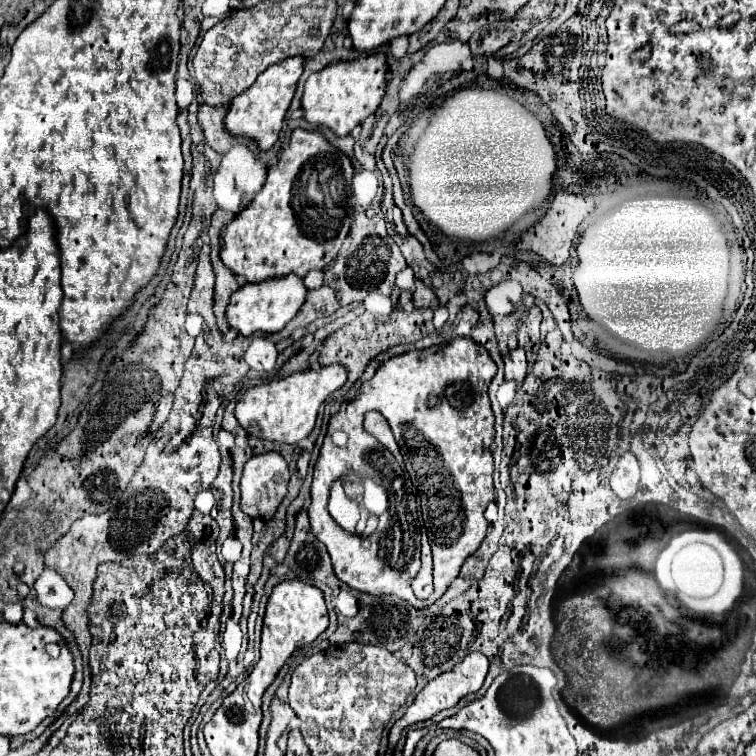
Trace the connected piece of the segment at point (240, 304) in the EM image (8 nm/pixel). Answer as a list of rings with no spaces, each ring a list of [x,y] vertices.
[[[287,274],[285,278],[267,278],[265,282],[247,282],[241,286],[227,306],[227,322],[231,328],[239,330],[243,336],[251,336],[255,332],[279,332],[305,304],[307,288],[303,278],[295,274]]]

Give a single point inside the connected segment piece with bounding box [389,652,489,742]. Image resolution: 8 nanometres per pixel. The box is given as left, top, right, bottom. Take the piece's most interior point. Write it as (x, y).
(445, 691)

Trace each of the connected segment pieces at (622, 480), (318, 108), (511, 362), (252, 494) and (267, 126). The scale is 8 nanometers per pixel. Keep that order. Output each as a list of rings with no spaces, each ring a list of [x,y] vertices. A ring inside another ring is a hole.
[[[625,452],[613,474],[611,474],[611,486],[617,486],[617,490],[613,490],[621,500],[631,500],[637,492],[637,484],[639,484],[639,464],[637,458],[631,452]]]
[[[375,52],[357,60],[333,62],[323,70],[311,74],[305,82],[305,92],[301,100],[305,120],[313,126],[327,126],[337,136],[347,136],[357,124],[361,124],[379,108],[385,96],[387,70],[387,54]]]
[[[515,348],[511,352],[505,352],[505,380],[511,380],[517,384],[517,388],[523,386],[527,376],[527,358],[521,348]]]
[[[279,452],[251,456],[241,478],[241,510],[251,518],[269,520],[287,494],[289,468]]]
[[[297,56],[297,58],[285,58],[285,62],[269,66],[269,70],[265,70],[265,74],[261,74],[257,82],[249,90],[245,90],[245,94],[239,94],[237,100],[231,102],[231,108],[225,116],[227,130],[237,136],[253,138],[261,150],[269,150],[279,138],[285,112],[295,96],[297,80],[303,74],[303,64],[305,58]]]

